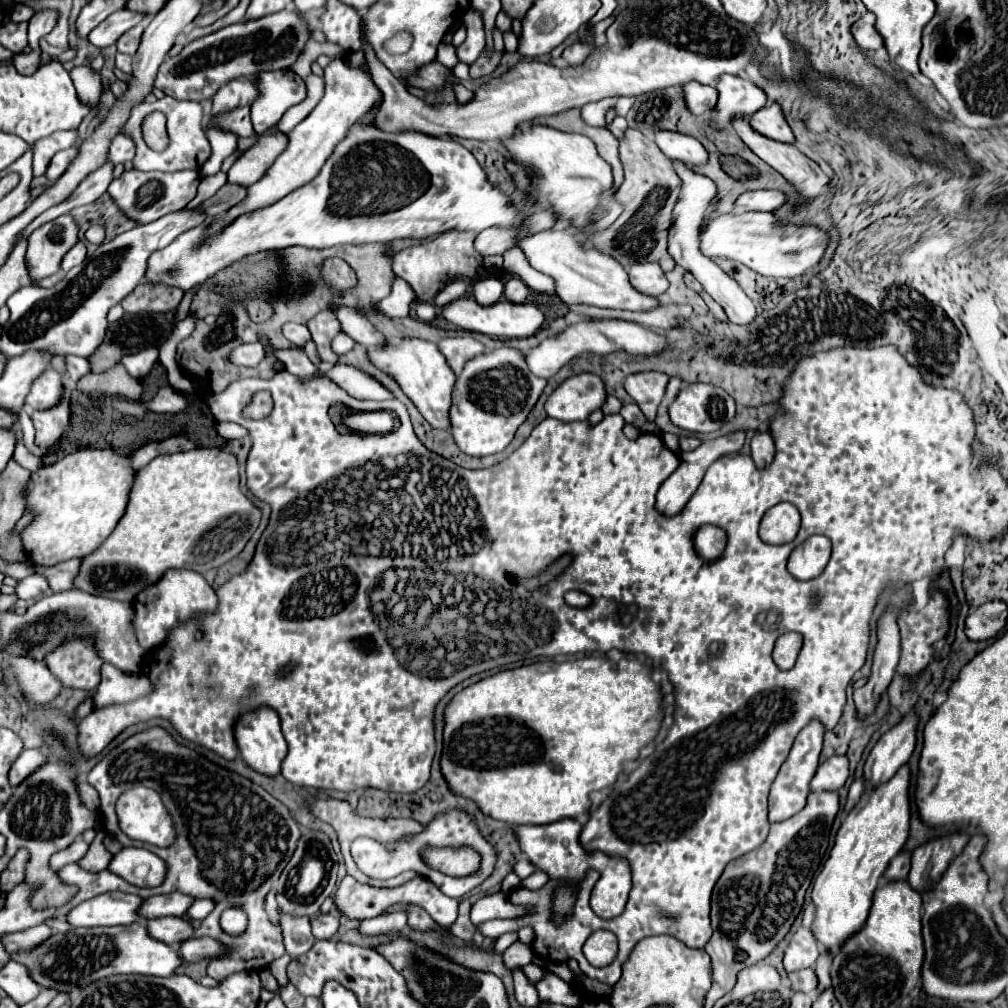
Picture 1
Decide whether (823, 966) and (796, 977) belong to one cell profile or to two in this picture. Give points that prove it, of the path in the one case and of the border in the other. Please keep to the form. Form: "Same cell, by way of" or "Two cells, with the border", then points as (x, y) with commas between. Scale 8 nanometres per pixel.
Two cells, with the border (814, 968), (815, 973), (818, 977), (818, 988), (815, 994)

